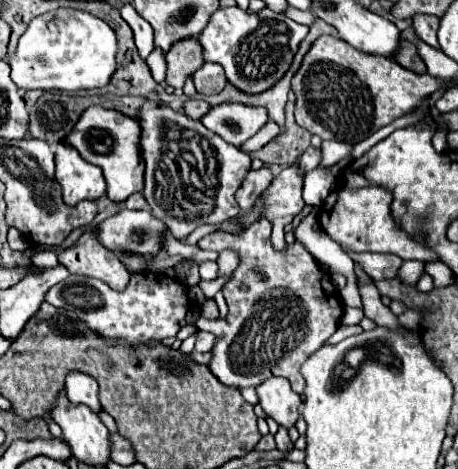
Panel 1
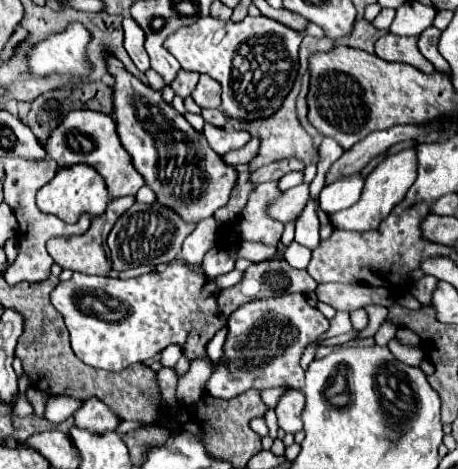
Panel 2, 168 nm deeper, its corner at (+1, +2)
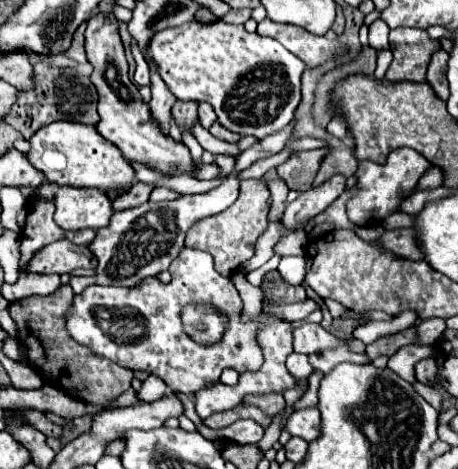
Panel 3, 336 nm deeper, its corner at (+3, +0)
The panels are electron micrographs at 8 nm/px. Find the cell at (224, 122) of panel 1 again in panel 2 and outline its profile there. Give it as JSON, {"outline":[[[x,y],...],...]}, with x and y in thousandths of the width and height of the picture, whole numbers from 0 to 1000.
{"outline":[[[448,262],[448,296],[456,305],[456,313],[487,330],[496,322],[509,322],[509,318],[526,318],[539,309],[544,301],[544,284],[539,279],[509,279],[509,275],[478,275],[478,271],[465,271],[456,262]]]}

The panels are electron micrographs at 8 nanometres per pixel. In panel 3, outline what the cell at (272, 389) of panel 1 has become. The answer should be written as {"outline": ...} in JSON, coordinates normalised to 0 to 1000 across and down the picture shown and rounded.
{"outline":[[[692,868],[683,872],[653,872],[640,876],[622,902],[622,919],[631,919],[635,928],[648,928],[657,936],[666,936],[670,945],[679,945],[683,936],[697,932],[697,876]]]}

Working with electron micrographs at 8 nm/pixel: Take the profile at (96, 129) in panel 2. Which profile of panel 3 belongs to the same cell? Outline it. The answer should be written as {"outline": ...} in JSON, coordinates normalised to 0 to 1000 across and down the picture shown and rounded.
{"outline":[[[124,258],[107,271],[94,271],[68,292],[68,322],[59,335],[85,365],[103,373],[103,386],[124,394],[207,399],[229,412],[251,412],[299,390],[295,360],[269,339],[264,322],[225,296],[225,288],[203,267],[186,262]]]}

